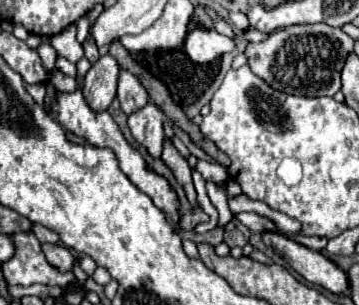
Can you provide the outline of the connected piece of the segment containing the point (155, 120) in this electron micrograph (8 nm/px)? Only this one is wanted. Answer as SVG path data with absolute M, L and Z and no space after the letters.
M147 103L143 109L139 109L133 115L129 115L131 135L155 159L159 159L161 151L163 151L163 139L165 139L163 123L165 123L165 115L153 103Z

